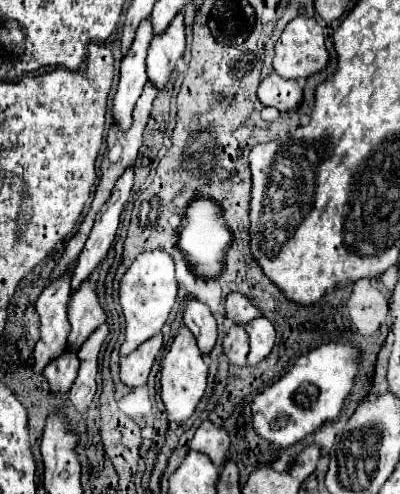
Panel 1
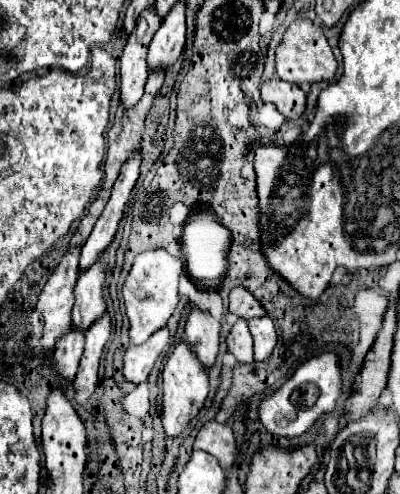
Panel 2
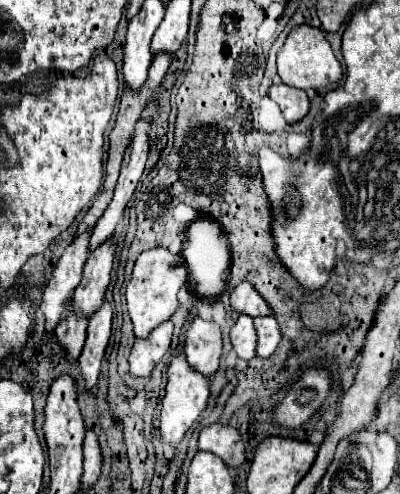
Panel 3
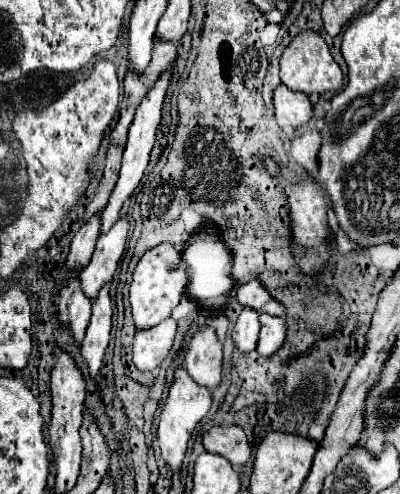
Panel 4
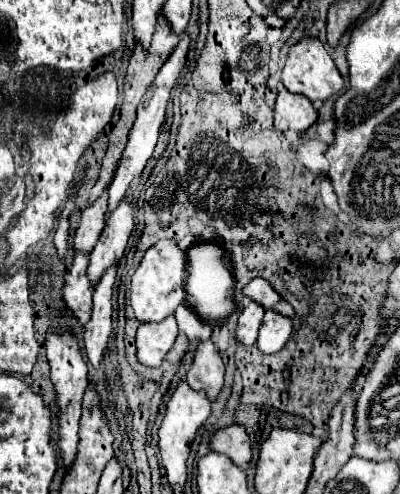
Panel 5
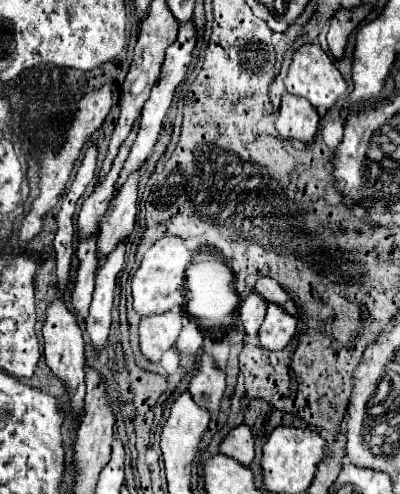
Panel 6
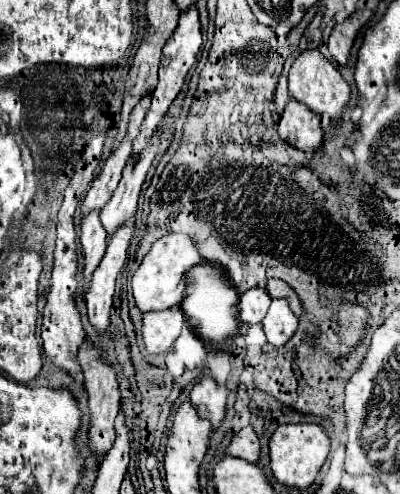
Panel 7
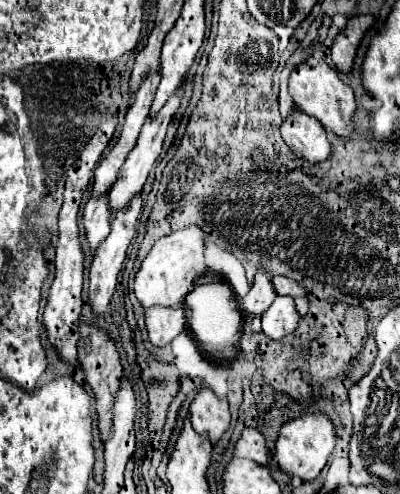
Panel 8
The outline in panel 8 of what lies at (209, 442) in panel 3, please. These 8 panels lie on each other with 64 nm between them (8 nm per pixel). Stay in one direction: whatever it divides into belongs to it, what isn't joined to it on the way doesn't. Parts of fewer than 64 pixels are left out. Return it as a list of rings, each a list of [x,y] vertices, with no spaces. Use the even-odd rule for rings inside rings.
[[[244,428],[242,430],[242,436],[234,444],[234,452],[232,454],[248,458],[248,460],[254,460],[256,464],[266,464],[268,462],[264,436],[256,428]]]

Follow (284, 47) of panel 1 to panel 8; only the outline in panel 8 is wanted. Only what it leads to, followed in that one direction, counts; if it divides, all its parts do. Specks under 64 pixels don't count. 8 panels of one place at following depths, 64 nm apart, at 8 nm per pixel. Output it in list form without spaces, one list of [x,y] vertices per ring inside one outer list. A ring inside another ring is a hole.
[[[310,56],[308,60],[300,62],[292,74],[290,74],[290,96],[294,98],[294,104],[302,110],[308,112],[310,116],[316,116],[322,120],[324,128],[328,128],[332,134],[348,140],[352,134],[352,114],[356,110],[356,100],[352,88],[340,80],[338,72],[328,66],[324,60],[318,60]]]

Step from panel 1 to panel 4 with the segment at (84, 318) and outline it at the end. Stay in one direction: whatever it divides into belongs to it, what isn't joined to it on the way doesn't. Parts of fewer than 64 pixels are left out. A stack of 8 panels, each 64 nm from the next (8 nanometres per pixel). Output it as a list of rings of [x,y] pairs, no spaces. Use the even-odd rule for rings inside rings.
[[[120,218],[110,232],[98,238],[98,244],[94,248],[90,264],[80,274],[80,284],[84,296],[90,300],[96,300],[100,288],[108,284],[116,272],[118,260],[124,254],[126,240],[128,240],[128,228],[130,222],[126,218]]]

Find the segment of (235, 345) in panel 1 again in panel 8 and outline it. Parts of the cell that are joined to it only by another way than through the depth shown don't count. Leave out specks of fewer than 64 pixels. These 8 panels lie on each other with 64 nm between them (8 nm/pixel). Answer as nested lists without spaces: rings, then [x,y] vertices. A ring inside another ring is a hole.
[[[260,268],[260,272],[256,274],[256,280],[254,280],[254,286],[248,290],[246,296],[240,298],[240,308],[246,316],[260,318],[264,308],[268,308],[274,302],[276,292],[272,292],[270,280],[272,278],[264,272],[264,268]]]

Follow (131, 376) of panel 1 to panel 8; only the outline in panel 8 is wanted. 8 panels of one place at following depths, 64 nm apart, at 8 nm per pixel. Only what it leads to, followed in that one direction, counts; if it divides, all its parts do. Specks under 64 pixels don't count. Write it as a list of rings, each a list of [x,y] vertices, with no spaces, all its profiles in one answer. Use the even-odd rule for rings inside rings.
[[[182,306],[146,310],[148,340],[158,348],[168,346],[184,330],[184,324],[186,324],[186,314]]]

